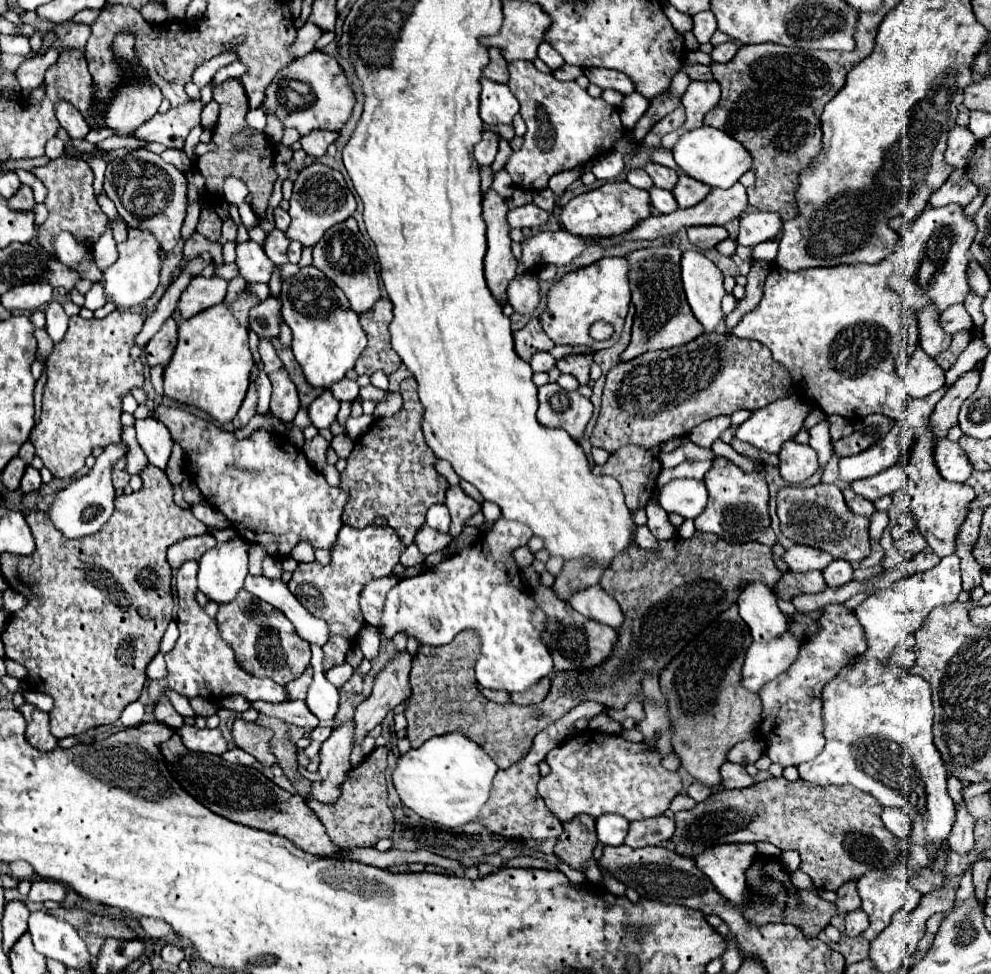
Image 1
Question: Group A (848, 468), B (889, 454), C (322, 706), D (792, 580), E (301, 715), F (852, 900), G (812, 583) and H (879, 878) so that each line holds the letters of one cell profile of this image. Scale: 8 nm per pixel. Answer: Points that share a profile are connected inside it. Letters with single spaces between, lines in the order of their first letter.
A B
C
D G
E
F
H

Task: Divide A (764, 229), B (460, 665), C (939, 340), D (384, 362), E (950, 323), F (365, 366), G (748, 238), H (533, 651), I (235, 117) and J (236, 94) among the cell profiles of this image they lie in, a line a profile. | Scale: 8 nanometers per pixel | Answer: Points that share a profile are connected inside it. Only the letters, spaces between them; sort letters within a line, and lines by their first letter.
A G
B
C
D F
E
H
I J

